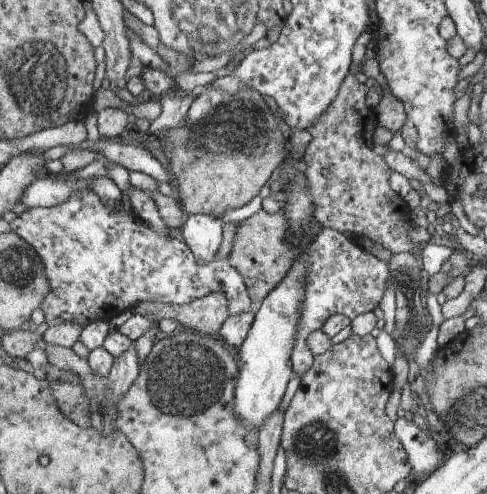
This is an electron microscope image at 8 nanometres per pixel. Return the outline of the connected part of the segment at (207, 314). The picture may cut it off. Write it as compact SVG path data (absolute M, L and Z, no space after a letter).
M224 292L211 293L189 304L150 305L151 320L174 319L179 327L214 337L218 337L229 317L229 301Z

